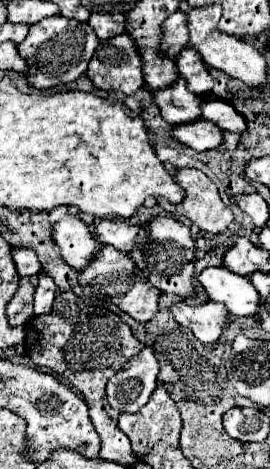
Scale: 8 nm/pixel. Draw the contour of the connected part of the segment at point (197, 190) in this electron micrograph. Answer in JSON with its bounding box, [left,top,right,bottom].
[158,168,234,232]

